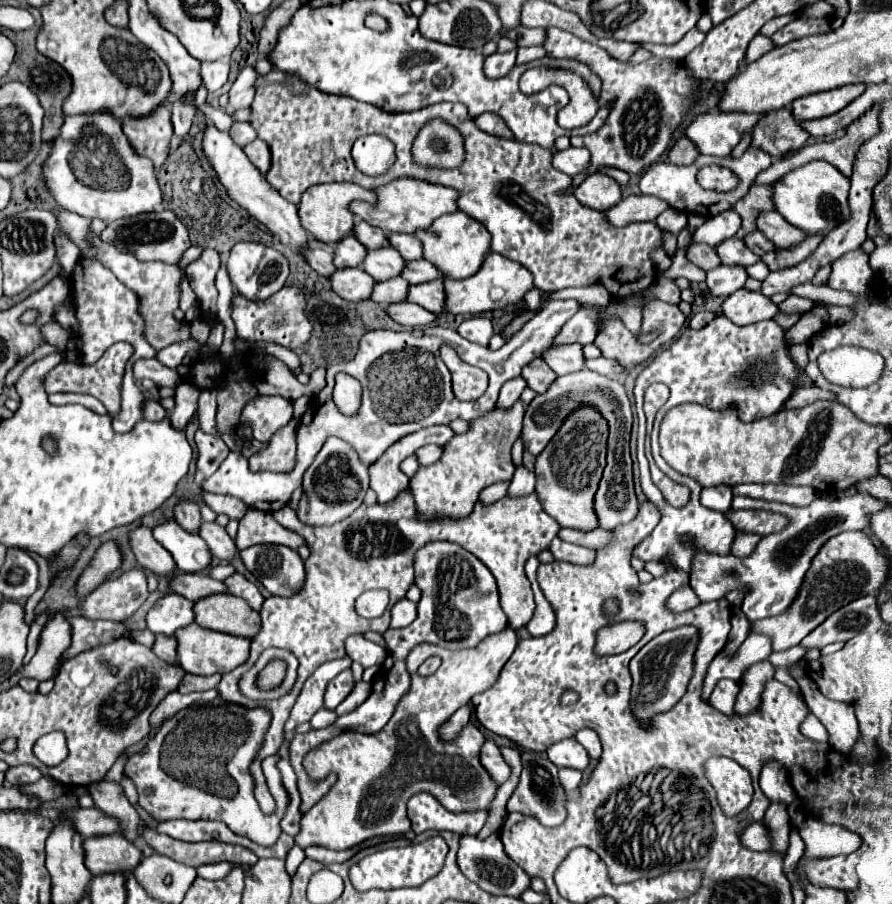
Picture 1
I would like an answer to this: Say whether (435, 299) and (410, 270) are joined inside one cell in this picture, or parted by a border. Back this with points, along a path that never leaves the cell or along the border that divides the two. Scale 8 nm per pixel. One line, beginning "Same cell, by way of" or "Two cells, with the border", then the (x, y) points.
Two cells, with the border (410, 285), (416, 286), (417, 284), (424, 284), (425, 282), (432, 282), (433, 280), (444, 281)

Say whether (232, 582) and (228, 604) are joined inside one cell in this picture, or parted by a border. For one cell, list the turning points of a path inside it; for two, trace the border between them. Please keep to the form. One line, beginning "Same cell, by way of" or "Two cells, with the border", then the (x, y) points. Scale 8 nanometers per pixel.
Two cells, with the border (228, 593), (243, 598), (243, 600), (249, 603), (251, 608), (260, 611)

